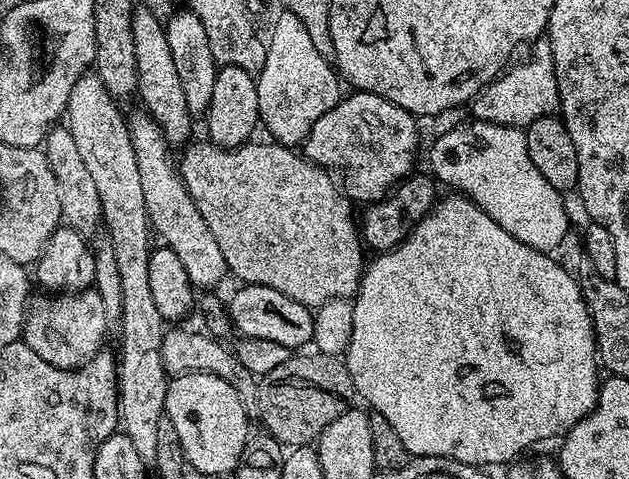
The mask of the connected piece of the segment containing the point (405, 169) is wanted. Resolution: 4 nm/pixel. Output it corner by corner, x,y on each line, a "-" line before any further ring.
355,91
351,96
340,98
339,104
325,117
317,117
317,125
311,127
310,133
301,144
301,151
311,162
316,163
332,173
341,174
347,178
351,188
346,188
348,199
366,205
374,200
382,199
395,184
406,179
416,170
415,154
419,151
419,127
416,116
401,109
401,105
393,105
393,101
385,101
385,97
377,97
368,91

